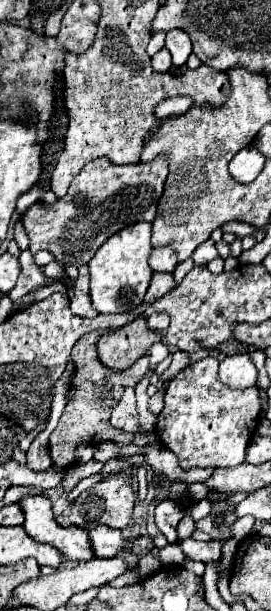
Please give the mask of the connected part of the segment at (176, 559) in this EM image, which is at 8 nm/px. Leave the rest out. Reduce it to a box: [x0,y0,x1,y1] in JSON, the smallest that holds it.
[160,544,186,566]

